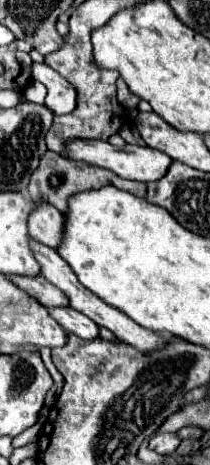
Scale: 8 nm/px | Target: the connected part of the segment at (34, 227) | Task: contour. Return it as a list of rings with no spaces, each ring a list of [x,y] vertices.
[[[35,204],[33,214],[29,216],[29,234],[33,240],[57,250],[61,244],[61,230],[63,228],[63,214],[51,204]]]

